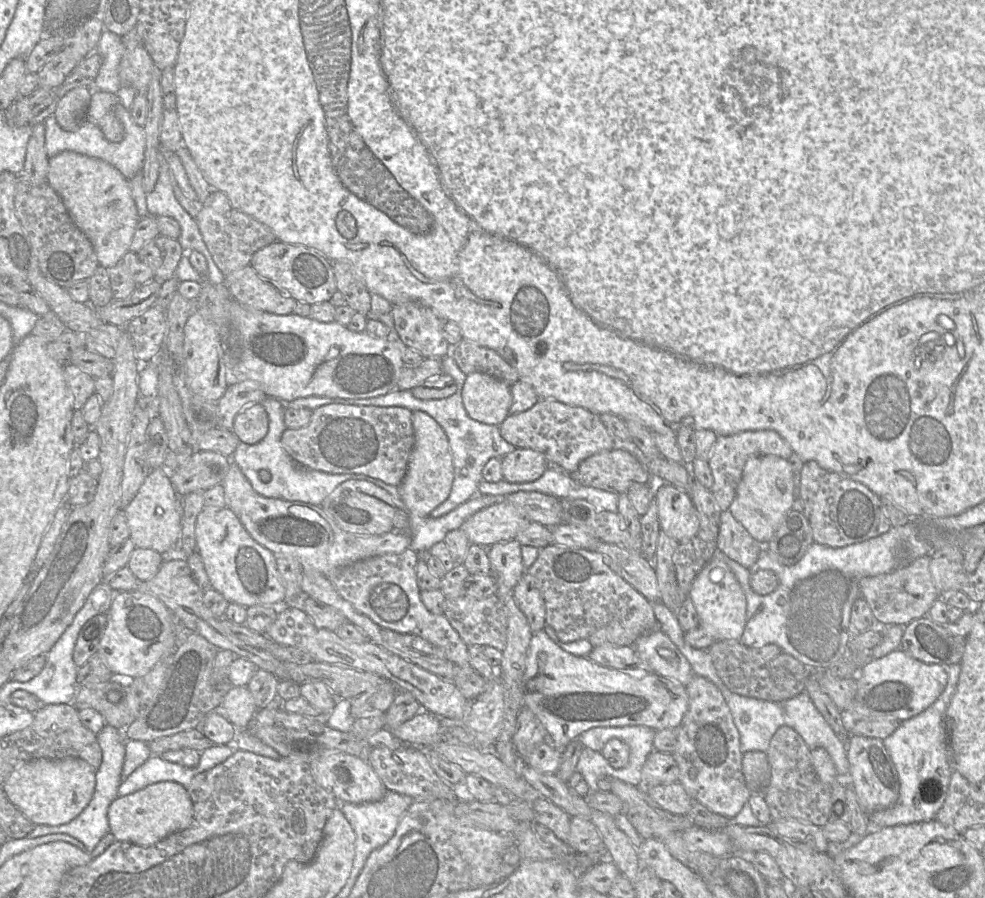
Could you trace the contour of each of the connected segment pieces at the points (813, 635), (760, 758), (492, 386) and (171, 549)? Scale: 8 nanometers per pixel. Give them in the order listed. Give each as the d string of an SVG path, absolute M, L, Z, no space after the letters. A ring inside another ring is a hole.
M910 520L902 526L892 526L887 532L866 541L844 546L829 547L812 543L803 557L792 566L784 566L771 557L763 546L755 569L771 570L778 579L777 588L767 595L759 595L750 586L750 576L753 570L747 569L716 550L713 558L723 560L734 573L747 602L746 624L740 642L749 648L758 648L767 644L778 645L782 652L790 654L804 665L815 669L827 669L848 653L850 639L850 614L854 601L861 596L859 581L863 577L889 573L896 568L907 565L924 555L931 556L932 547L921 535L917 521Z
M749 751L742 757L742 772L752 794L763 794L771 779L766 752Z
M473 372L466 376L462 400L470 418L499 426L510 414L511 387L488 374Z
M165 467L153 469L139 488L133 500L123 509L130 530L129 538L136 548L148 548L157 551L164 557L179 557L177 542L182 533L182 500L176 494L171 482L170 472Z

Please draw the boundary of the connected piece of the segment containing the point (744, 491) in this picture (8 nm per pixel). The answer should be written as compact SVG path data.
M755 455L745 463L728 510L756 541L765 545L774 536L794 500L794 475L789 461L775 455Z

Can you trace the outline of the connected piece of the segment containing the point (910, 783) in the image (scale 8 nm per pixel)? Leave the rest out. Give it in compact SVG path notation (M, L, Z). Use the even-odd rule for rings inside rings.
M959 663L942 666L947 671L948 682L938 699L923 712L902 721L891 735L882 740L898 773L899 797L892 807L867 815L869 831L870 828L931 821L944 804L954 771L948 744L946 714L957 688L961 666Z

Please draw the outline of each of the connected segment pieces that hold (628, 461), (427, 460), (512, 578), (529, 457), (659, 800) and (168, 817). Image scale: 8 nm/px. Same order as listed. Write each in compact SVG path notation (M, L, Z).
M615 447L583 460L569 476L585 487L617 495L627 493L635 483L650 483L651 475L626 449Z
M423 411L413 412L412 425L414 446L406 475L398 488L401 500L409 512L419 517L427 517L450 494L454 479L453 460L444 429L430 415Z
M516 539L498 542L487 548L491 574L497 584L513 590L525 573L521 545Z
M515 448L502 458L503 480L510 483L533 482L550 466L543 453L528 448Z
M679 781L653 786L645 790L660 808L671 814L686 815L694 803Z
M177 782L149 785L126 796L118 796L108 808L110 832L117 841L152 846L169 835L186 829L192 820L193 805L186 789Z

